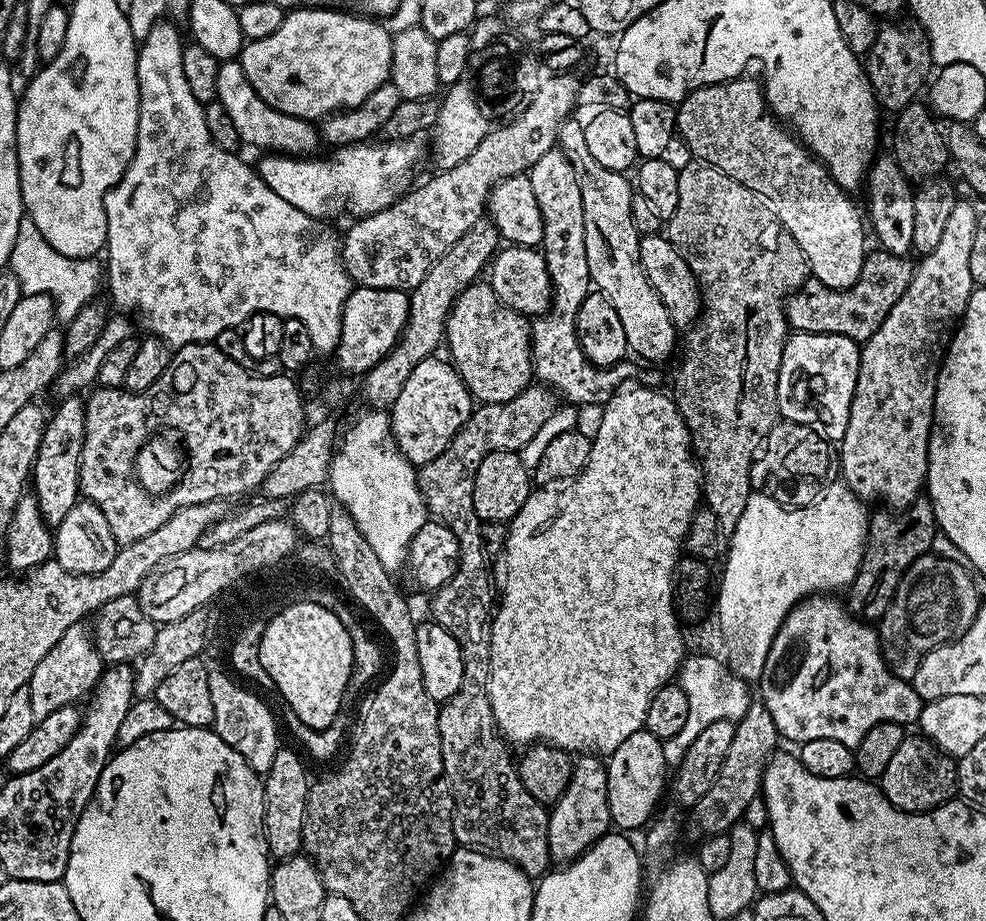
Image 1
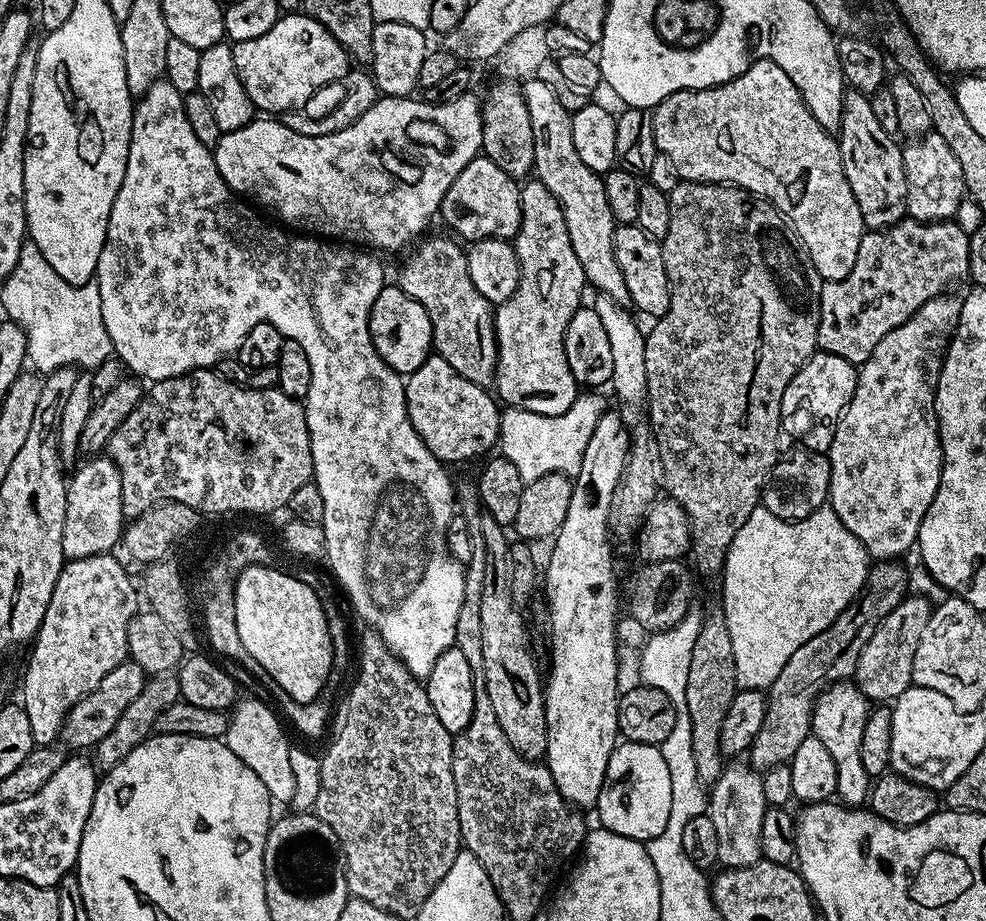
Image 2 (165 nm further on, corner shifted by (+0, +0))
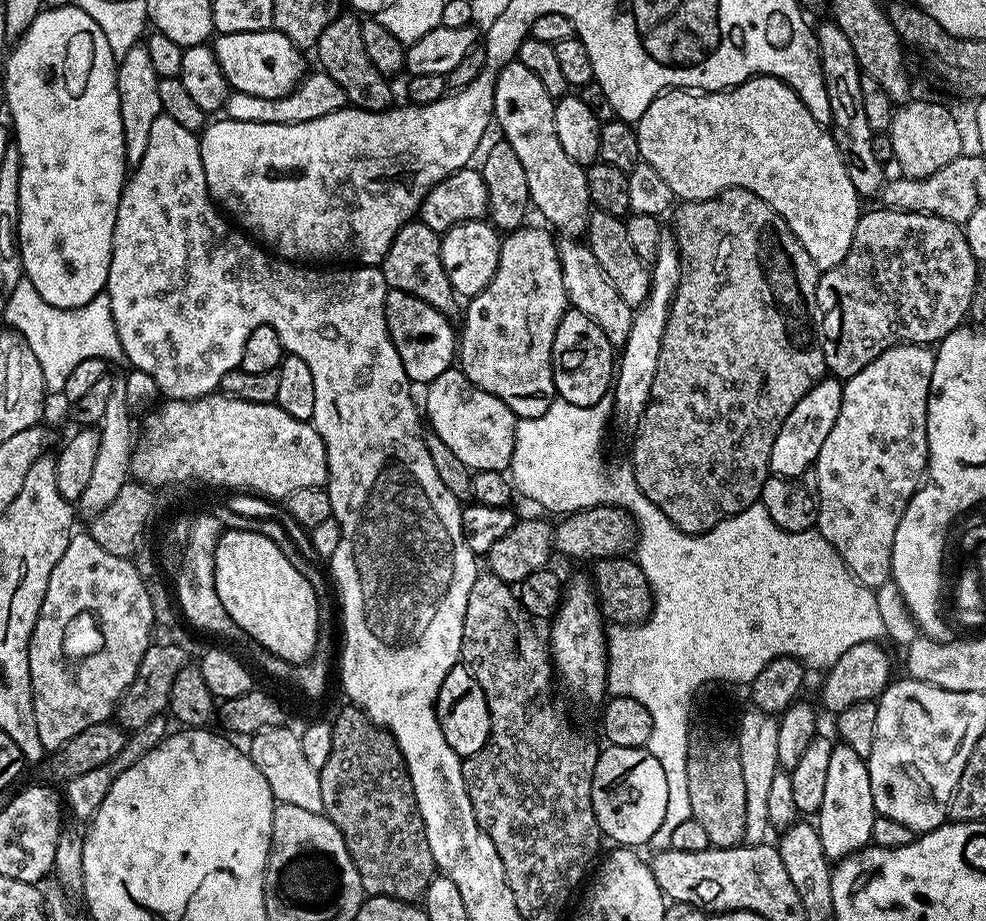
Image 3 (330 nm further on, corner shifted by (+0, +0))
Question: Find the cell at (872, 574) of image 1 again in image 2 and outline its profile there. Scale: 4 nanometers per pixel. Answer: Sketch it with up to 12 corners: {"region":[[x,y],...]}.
{"region":[[899,559],[873,563],[822,634],[766,690],[751,767],[791,762],[833,682],[855,677],[882,621],[909,595]]}

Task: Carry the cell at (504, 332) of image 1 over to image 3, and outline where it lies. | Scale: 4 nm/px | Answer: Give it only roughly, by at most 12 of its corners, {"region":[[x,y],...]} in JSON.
{"region":[[421,220],[400,228],[384,256],[389,289],[452,314],[458,298],[441,235]]}

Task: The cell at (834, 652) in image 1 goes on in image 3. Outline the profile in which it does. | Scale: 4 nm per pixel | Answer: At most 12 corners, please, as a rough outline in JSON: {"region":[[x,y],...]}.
{"region":[[830,754],[815,821],[832,862],[869,847],[876,821],[867,759]]}

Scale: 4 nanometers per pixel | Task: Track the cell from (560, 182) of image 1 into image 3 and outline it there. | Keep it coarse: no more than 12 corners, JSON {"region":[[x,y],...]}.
{"region":[[515,228],[467,301],[460,371],[521,420],[558,398],[557,237]]}

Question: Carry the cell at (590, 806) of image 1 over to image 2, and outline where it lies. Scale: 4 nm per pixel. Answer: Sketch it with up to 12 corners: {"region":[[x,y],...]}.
{"region":[[601,413],[551,541],[546,763],[591,809],[618,743],[616,494]]}

